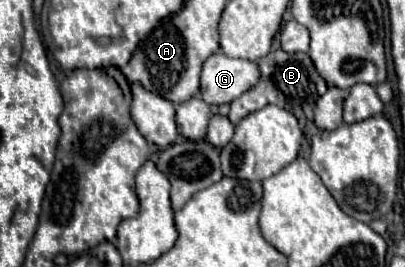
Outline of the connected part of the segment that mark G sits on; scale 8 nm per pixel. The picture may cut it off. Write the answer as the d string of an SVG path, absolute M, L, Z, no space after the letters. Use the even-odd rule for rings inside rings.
M216 52L202 66L200 96L206 104L230 104L252 88L256 80L260 80L260 70L254 62Z

